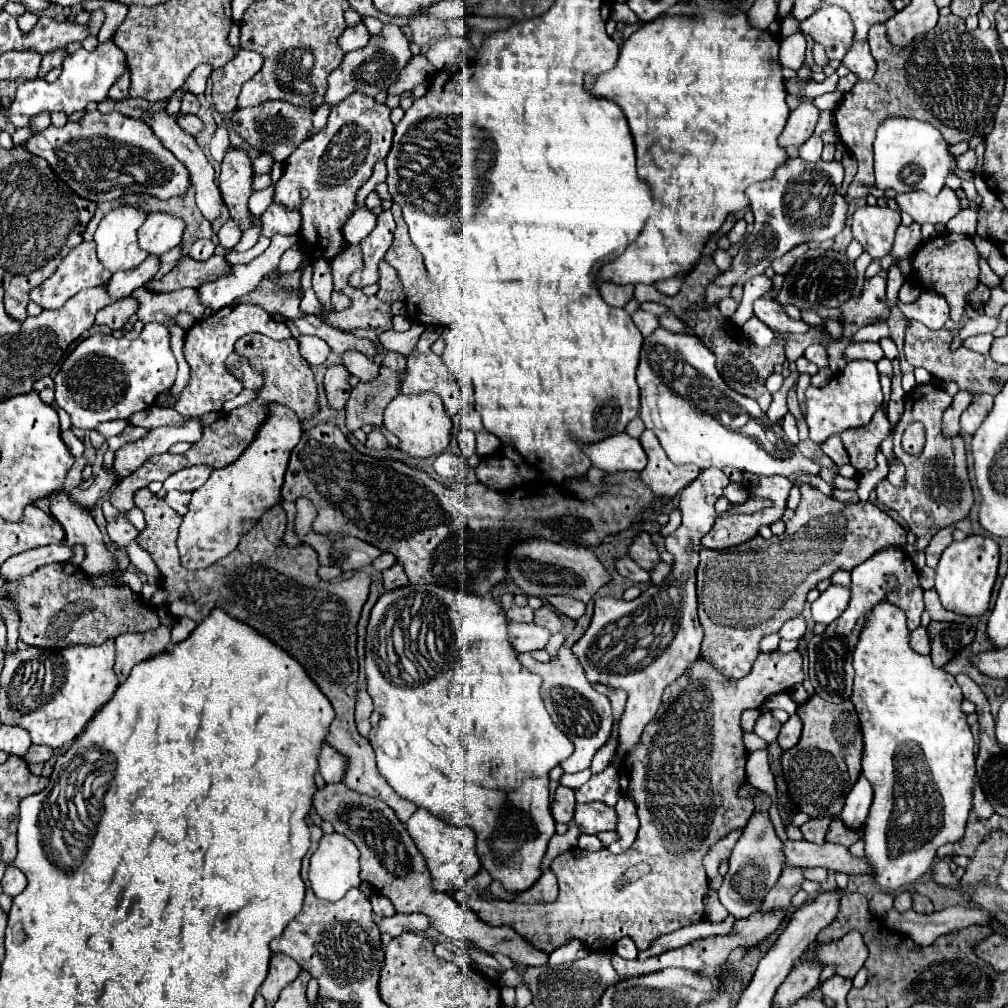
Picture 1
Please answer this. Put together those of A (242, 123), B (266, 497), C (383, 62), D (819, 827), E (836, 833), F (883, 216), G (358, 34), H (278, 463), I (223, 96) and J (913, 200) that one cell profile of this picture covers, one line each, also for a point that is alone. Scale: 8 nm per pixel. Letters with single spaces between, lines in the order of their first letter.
A
B H
C
D
E
F
G
I
J

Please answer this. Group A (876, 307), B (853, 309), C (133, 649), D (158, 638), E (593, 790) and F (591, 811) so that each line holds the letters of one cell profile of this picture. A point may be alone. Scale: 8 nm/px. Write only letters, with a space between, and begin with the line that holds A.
A B
C D
E
F

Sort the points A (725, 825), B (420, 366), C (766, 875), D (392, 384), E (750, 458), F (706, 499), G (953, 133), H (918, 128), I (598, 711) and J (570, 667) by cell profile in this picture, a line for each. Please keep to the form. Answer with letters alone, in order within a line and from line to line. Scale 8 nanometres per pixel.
A
B
C
D
E
F
G
H
I J

